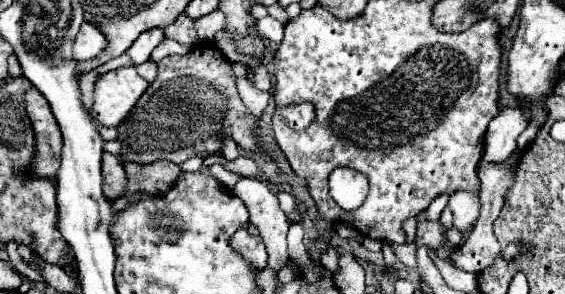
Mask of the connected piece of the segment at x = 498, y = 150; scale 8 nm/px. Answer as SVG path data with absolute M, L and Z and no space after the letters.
M503 106L501 112L489 122L483 142L483 162L501 164L517 148L517 136L527 128L527 120L521 108Z

